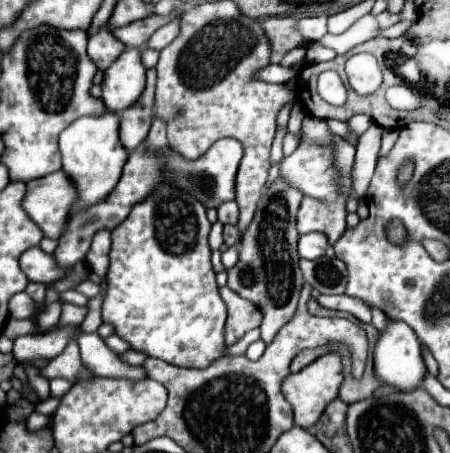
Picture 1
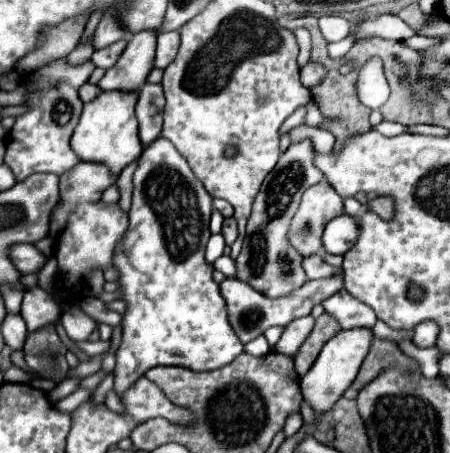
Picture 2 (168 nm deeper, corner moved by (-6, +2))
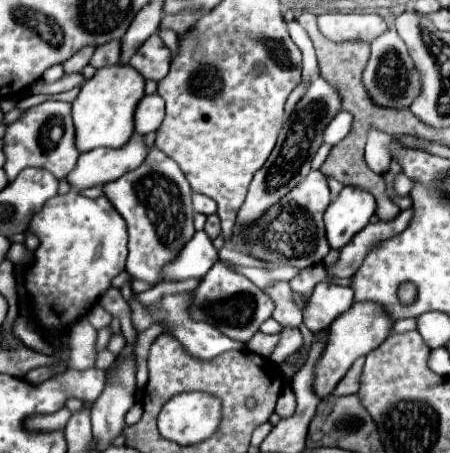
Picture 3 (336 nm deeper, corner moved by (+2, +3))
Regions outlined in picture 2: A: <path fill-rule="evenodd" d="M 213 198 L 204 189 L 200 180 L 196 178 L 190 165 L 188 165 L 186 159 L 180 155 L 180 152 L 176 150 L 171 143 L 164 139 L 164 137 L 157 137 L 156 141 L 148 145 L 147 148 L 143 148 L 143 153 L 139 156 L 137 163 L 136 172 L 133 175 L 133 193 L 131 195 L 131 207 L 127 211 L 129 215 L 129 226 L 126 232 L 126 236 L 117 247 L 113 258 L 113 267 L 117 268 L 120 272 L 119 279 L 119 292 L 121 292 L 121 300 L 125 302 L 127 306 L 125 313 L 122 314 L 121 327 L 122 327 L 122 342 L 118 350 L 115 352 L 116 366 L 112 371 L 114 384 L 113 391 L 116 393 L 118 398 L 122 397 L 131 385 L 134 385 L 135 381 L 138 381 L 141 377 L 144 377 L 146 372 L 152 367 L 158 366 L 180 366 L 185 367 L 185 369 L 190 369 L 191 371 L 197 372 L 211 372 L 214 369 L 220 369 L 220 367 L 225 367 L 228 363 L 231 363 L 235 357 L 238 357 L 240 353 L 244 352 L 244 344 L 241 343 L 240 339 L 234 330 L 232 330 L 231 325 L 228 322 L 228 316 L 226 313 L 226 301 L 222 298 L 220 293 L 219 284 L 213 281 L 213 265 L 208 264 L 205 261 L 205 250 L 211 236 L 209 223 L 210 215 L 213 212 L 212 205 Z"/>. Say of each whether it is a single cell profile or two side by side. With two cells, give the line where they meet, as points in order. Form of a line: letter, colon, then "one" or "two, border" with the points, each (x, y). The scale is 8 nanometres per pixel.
A: one

